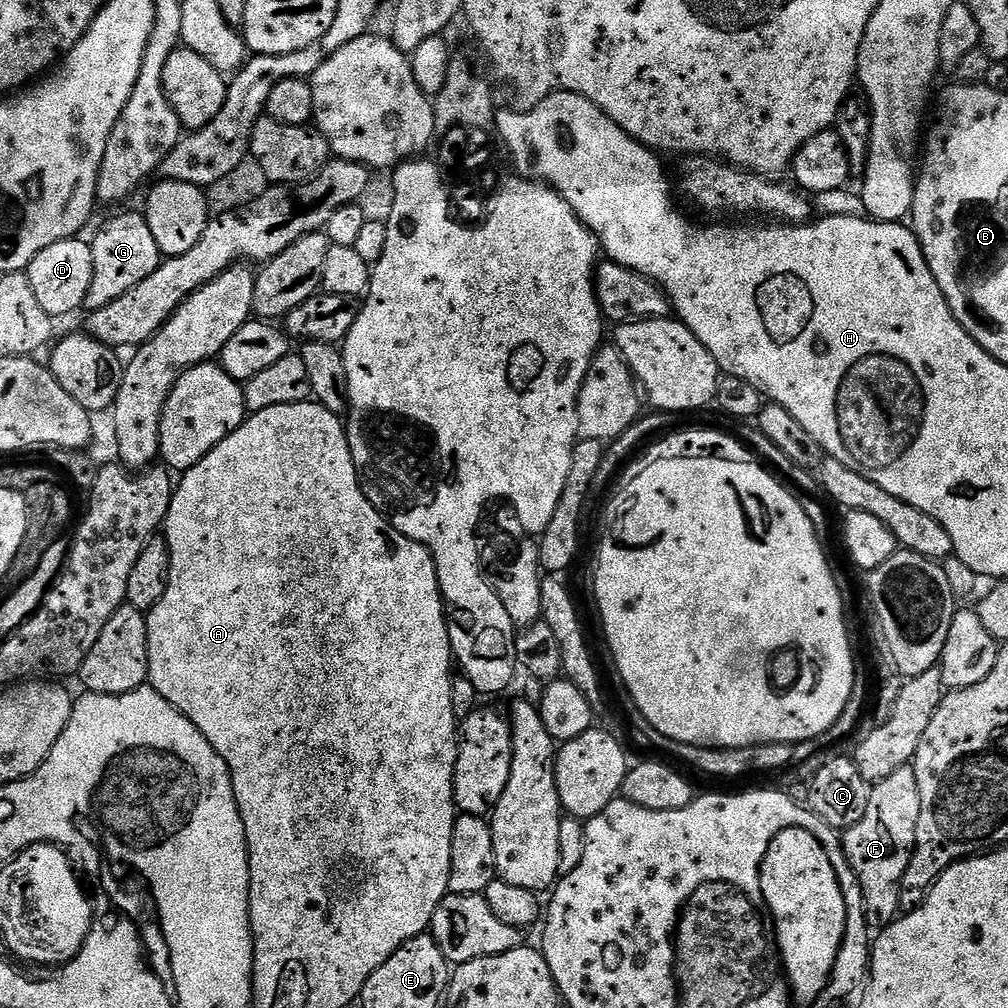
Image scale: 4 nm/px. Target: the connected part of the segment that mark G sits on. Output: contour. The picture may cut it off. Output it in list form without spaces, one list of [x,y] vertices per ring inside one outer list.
[[[124,212],[116,216],[96,237],[91,237],[94,254],[94,278],[90,278],[90,290],[84,299],[84,308],[88,312],[102,310],[102,306],[110,306],[114,298],[122,298],[126,290],[134,290],[142,278],[150,278],[154,270],[162,262],[158,242],[154,242],[154,234],[150,234],[147,215],[136,212]]]

